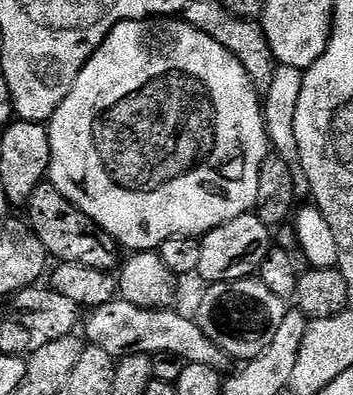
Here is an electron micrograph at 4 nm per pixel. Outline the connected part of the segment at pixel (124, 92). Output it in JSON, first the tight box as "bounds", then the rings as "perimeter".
{"bounds":[49,17,269,252],"perimeter":[[[159,17],[154,21],[124,21],[108,33],[107,39],[83,66],[73,89],[61,101],[57,113],[49,124],[51,142],[51,169],[49,182],[74,205],[85,213],[105,233],[114,237],[120,248],[128,252],[154,251],[165,241],[178,235],[202,237],[214,227],[233,221],[233,217],[248,214],[257,201],[257,177],[261,165],[269,154],[267,126],[263,120],[263,105],[260,92],[253,85],[249,73],[213,37],[193,29],[175,17]]]}

